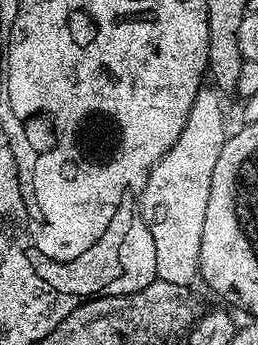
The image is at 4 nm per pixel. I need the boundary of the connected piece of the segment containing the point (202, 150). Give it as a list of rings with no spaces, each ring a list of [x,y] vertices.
[[[203,87],[196,94],[196,102],[192,102],[192,110],[188,114],[188,122],[184,122],[184,130],[173,146],[156,162],[152,174],[148,174],[148,182],[140,195],[140,211],[143,222],[152,234],[152,246],[156,246],[156,276],[173,285],[191,287],[193,280],[199,279],[200,238],[204,234],[204,210],[208,210],[208,194],[212,190],[212,170],[216,170],[216,158],[220,158],[220,150],[224,146],[228,129],[222,117],[222,100],[213,87]]]

